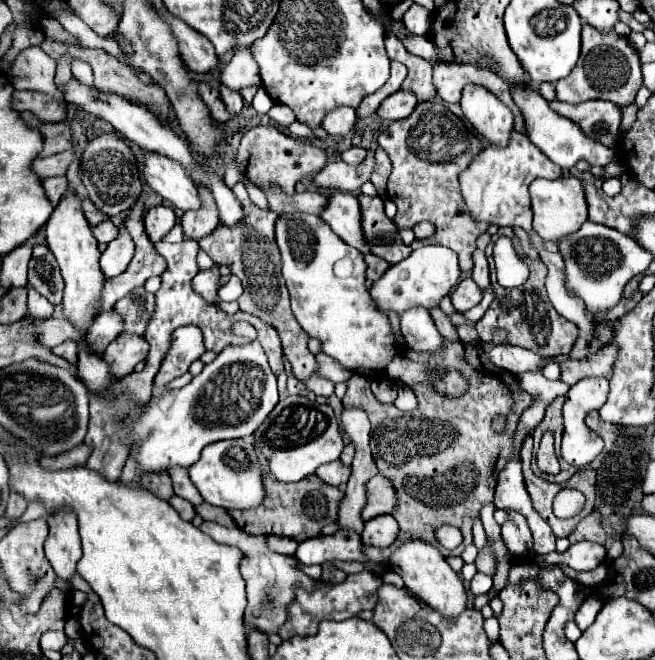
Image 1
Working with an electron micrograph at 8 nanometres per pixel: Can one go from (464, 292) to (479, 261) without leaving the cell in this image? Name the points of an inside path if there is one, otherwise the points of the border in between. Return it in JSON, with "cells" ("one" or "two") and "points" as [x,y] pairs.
{"cells":"two","points":[[471,274],[472,278],[475,280],[475,283],[477,283],[477,285],[480,285],[482,287],[482,290],[484,290]]}

